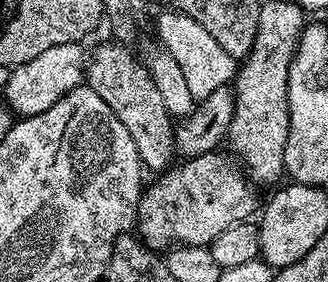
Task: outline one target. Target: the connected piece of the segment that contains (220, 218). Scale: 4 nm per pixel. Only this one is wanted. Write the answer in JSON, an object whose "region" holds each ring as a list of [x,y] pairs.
{"region":[[[211,151],[193,159],[185,158],[181,167],[178,165],[166,171],[164,176],[157,178],[160,179],[157,183],[149,187],[147,184],[141,190],[140,203],[136,207],[136,223],[138,231],[140,227],[139,238],[145,247],[157,253],[171,248],[173,244],[208,247],[216,240],[218,233],[226,233],[230,225],[251,220],[257,214],[257,188],[227,154],[220,154]]]}

